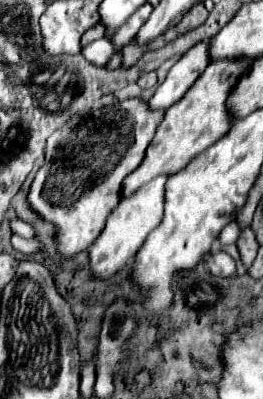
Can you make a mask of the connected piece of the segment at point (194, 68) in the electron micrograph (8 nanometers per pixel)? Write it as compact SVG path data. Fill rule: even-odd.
M209 41L197 43L191 47L169 71L167 79L157 87L155 95L147 101L151 111L165 111L173 103L177 103L187 89L195 83L195 79L209 65Z

